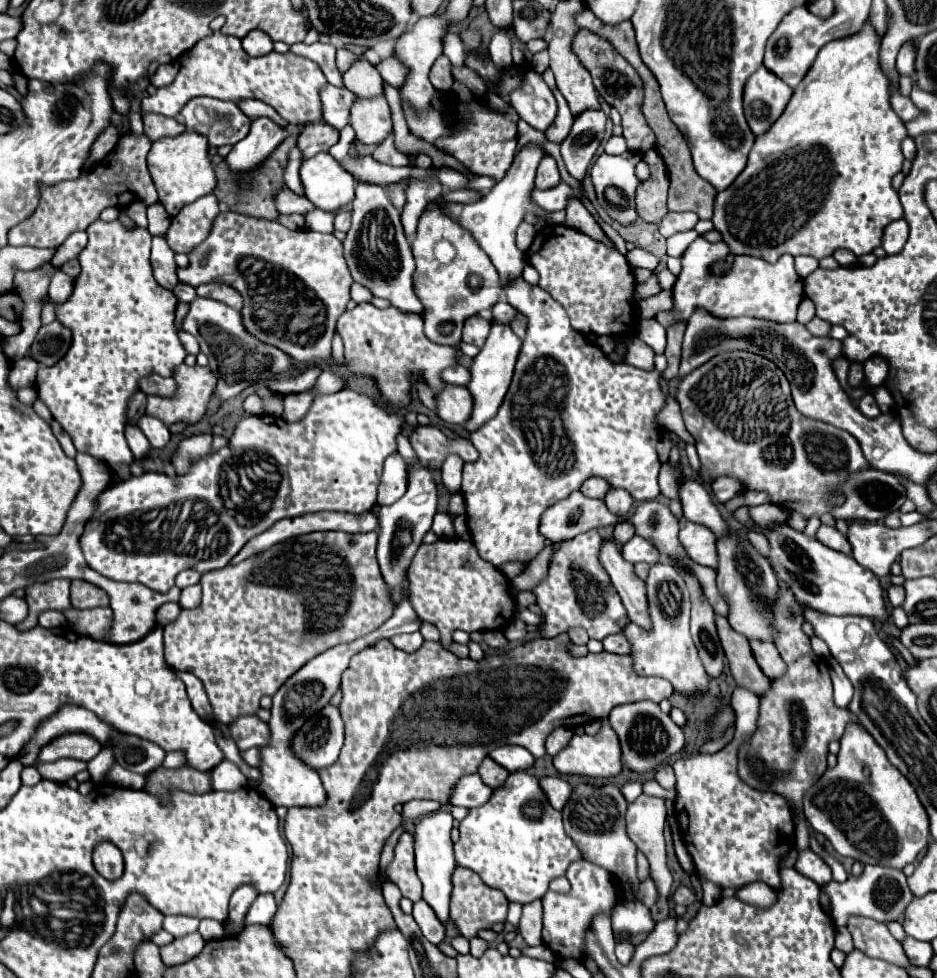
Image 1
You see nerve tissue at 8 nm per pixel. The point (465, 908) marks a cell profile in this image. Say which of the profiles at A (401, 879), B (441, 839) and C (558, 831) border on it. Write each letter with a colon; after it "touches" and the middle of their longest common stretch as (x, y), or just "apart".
A: apart
B: touches (450, 893)
C: touches (484, 881)

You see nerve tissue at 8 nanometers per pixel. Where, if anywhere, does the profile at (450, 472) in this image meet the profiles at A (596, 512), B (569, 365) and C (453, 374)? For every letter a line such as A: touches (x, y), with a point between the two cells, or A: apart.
A: apart
B: touches (461, 478)
C: apart

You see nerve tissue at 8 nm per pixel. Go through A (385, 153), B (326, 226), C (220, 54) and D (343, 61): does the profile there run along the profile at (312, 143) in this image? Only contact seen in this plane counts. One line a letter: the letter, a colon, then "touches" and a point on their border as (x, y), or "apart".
A: apart
B: apart
C: touches (311, 123)
D: apart

